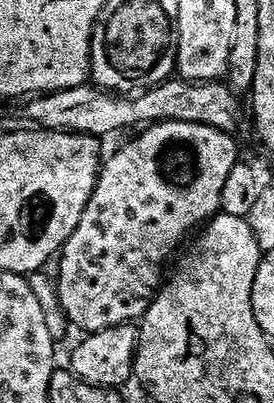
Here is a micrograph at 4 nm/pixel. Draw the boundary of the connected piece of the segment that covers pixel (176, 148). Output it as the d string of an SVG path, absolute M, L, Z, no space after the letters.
M156 120L155 123L146 125L142 129L140 136L135 136L124 148L119 148L111 157L102 161L98 176L95 177L95 189L91 192L89 202L85 210L81 210L81 218L69 234L69 238L64 242L61 251L58 253L59 260L59 304L63 307L63 312L76 324L83 328L84 333L99 332L103 328L112 328L114 324L126 324L135 322L146 312L152 296L161 287L162 264L166 262L167 255L179 244L179 239L186 234L190 228L198 229L208 218L219 212L219 195L221 186L225 186L225 174L237 162L235 156L235 144L230 140L228 133L221 128L214 128L212 124L189 122L188 120Z

